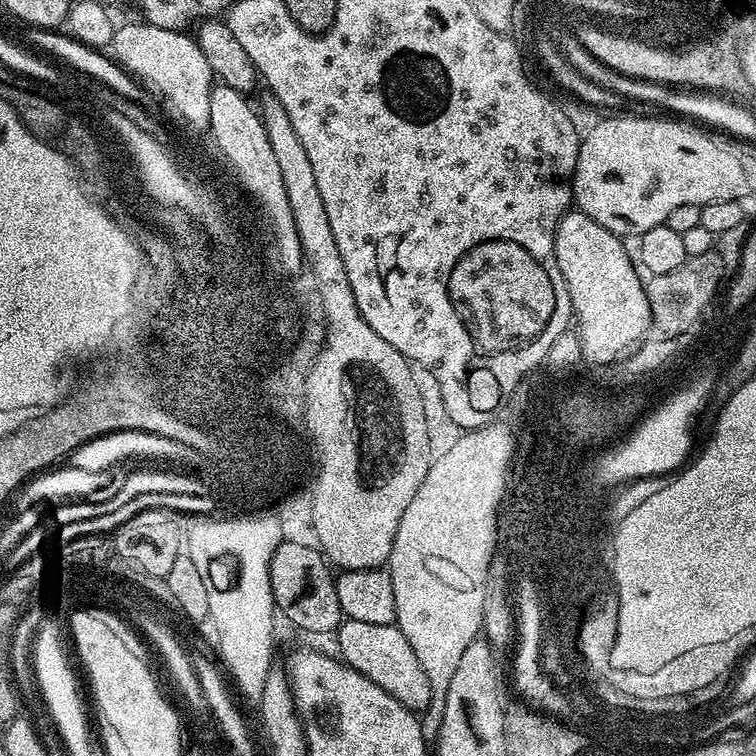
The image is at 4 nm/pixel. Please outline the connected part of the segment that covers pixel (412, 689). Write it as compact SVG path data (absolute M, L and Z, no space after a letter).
M345 619L341 623L334 639L340 643L338 656L348 667L353 668L358 674L370 678L386 694L398 698L413 710L421 710L427 704L433 703L432 691L430 690L430 678L426 678L426 670L418 663L406 634L395 624L386 626L374 626L374 622L358 622L357 620Z

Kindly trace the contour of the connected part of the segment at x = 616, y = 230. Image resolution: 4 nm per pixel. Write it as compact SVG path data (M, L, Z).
M612 116L609 120L601 118L583 133L576 173L572 176L572 198L579 211L594 218L598 226L606 226L615 236L639 238L646 230L665 223L677 206L718 202L718 194L730 194L740 188L740 167L729 152L719 153L698 143L697 129L687 128L683 119L668 119L672 120L659 120L656 116Z

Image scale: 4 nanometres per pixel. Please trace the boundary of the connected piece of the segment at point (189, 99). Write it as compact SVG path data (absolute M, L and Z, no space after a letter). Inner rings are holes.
M147 22L124 24L112 34L110 56L121 68L139 81L154 97L161 96L164 104L180 120L192 128L207 129L210 122L210 93L214 77L206 62L206 54L187 31L162 30Z

